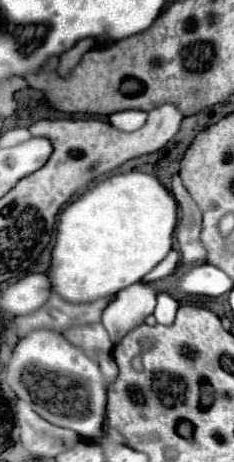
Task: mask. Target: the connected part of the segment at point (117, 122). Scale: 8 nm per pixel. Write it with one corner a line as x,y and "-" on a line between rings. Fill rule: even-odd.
123,110
123,112
109,116
109,122
117,130
123,130
123,132
133,132
133,130
141,128
145,124
145,120
147,120
147,112
141,112
141,110

